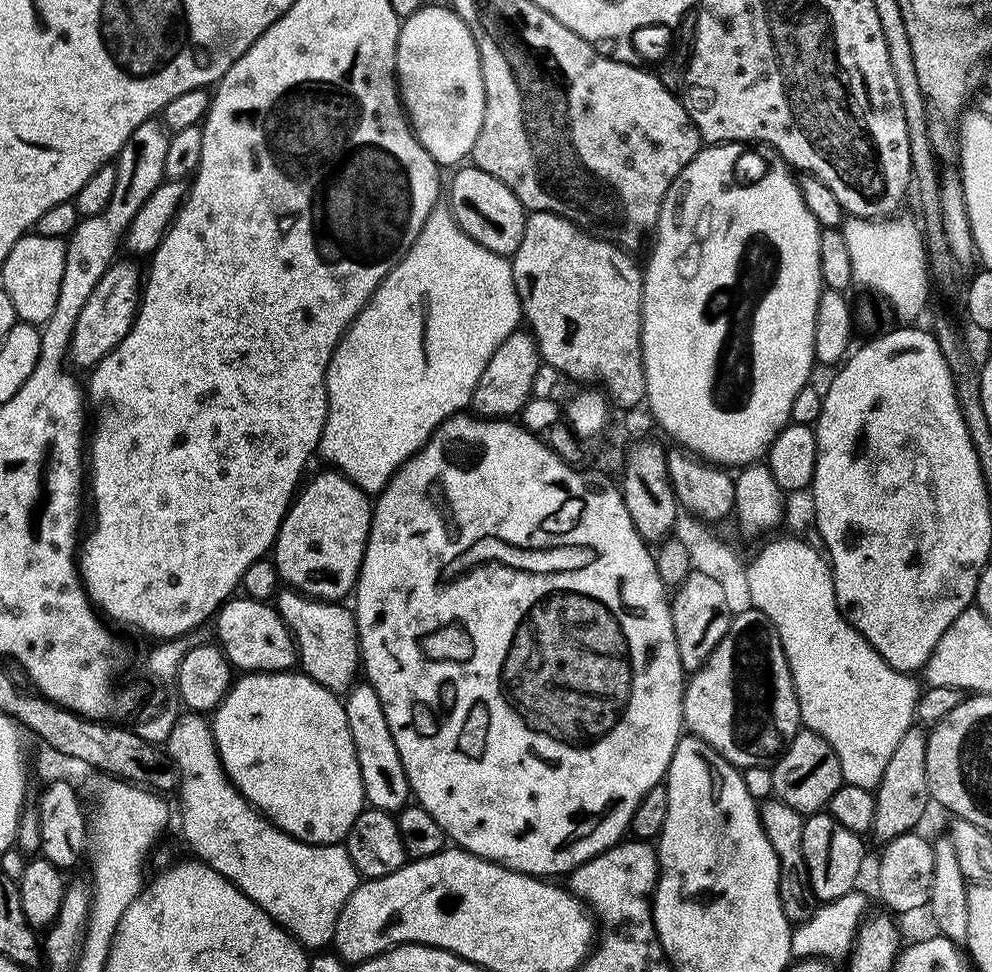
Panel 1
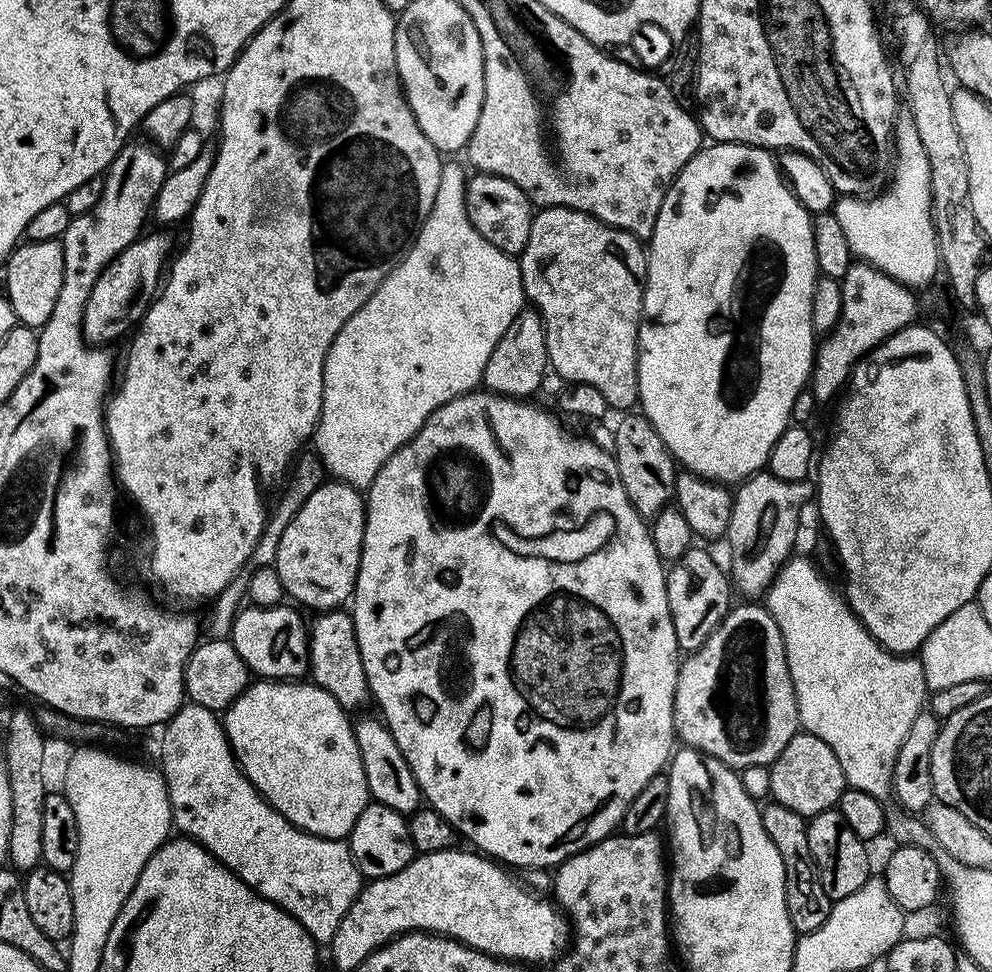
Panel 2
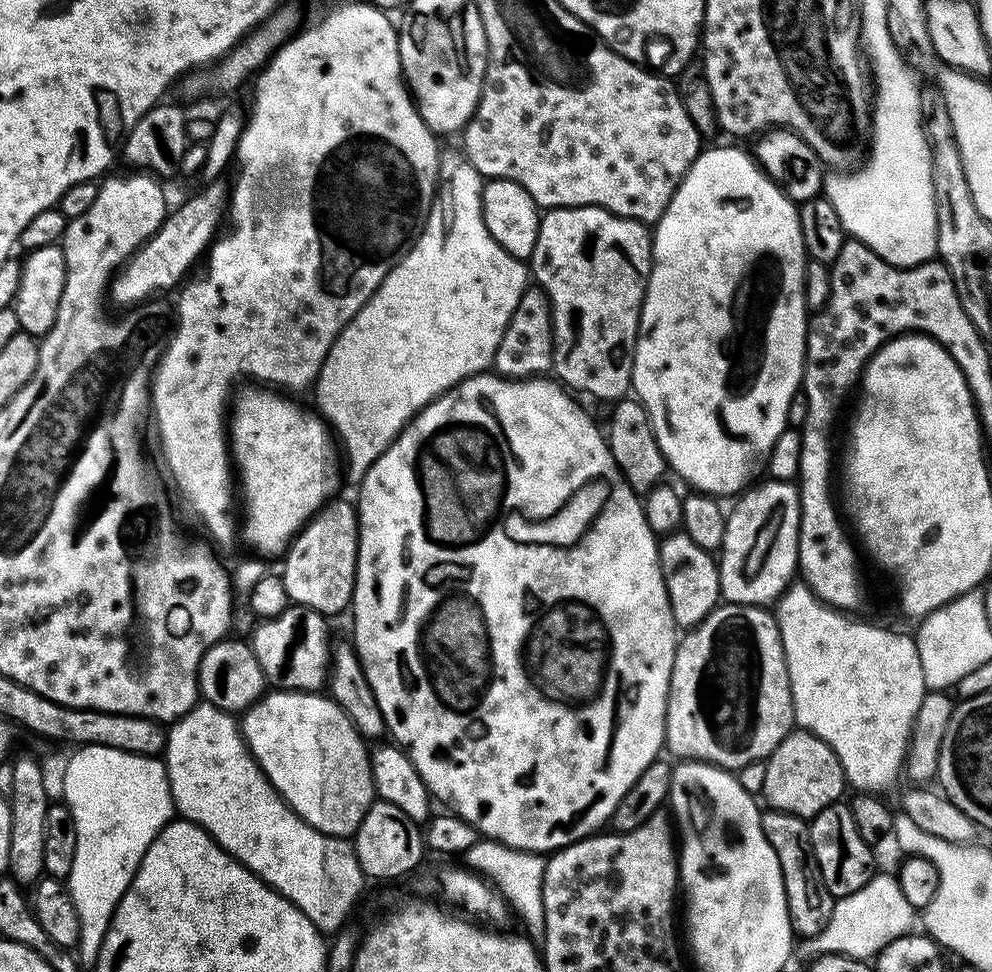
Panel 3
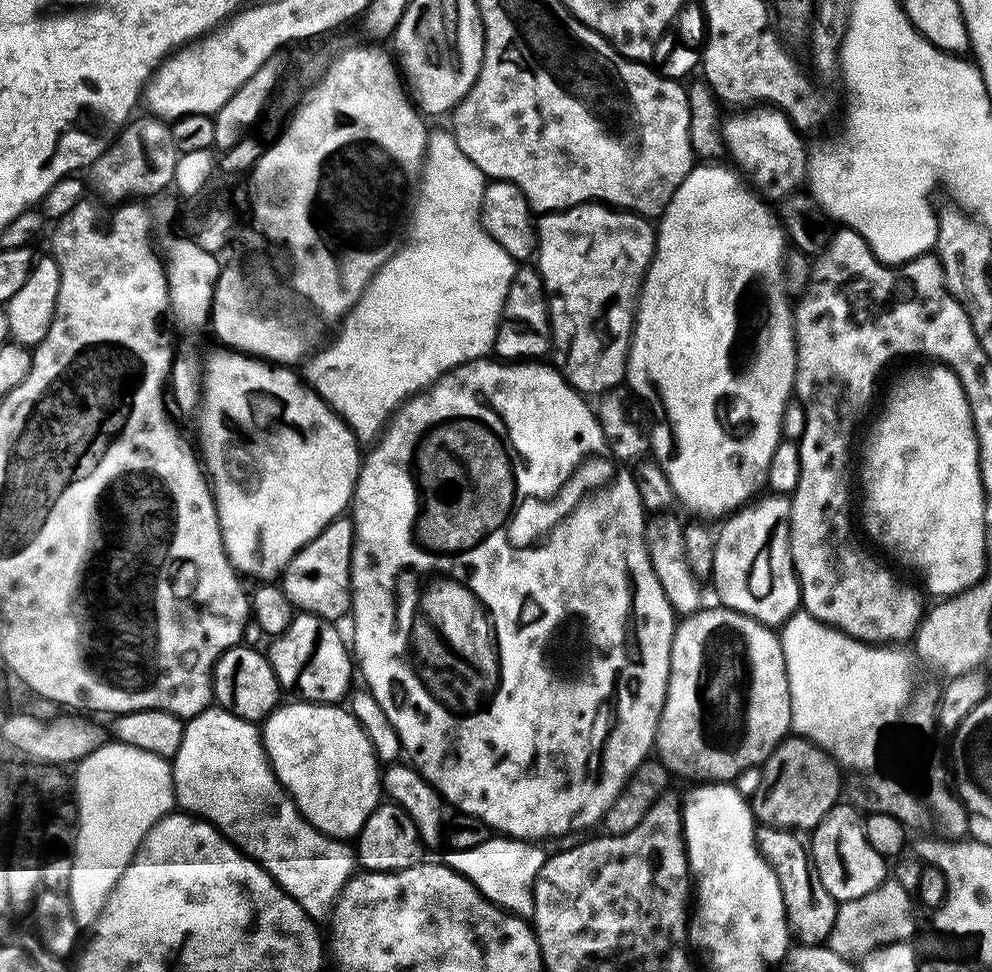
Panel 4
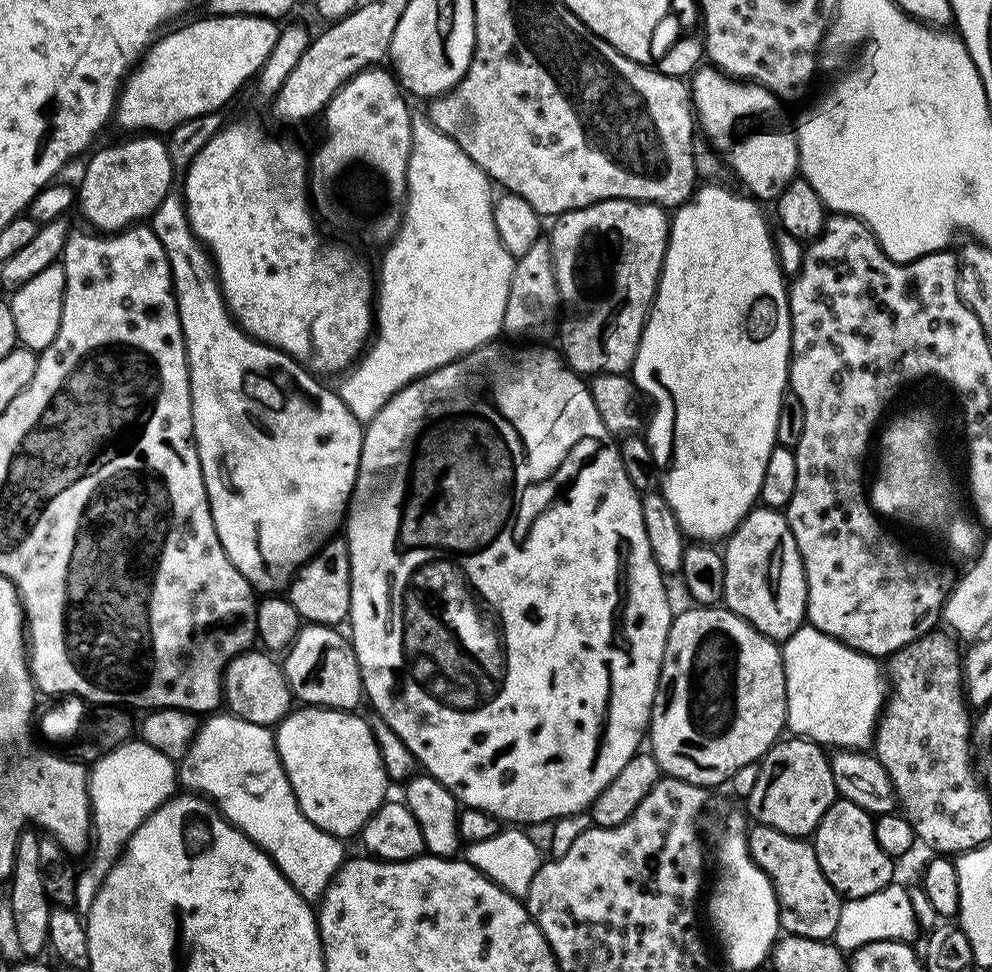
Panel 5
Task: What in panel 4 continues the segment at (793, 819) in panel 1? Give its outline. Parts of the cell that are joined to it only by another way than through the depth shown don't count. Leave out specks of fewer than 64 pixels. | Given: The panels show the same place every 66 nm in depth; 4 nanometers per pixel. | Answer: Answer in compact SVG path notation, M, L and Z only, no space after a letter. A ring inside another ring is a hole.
M760 824L756 830L756 845L778 878L791 935L802 944L824 944L834 930L838 901L826 894L826 886L822 886L822 878L818 878L812 861L809 841L800 836L803 835L799 831L790 828Z

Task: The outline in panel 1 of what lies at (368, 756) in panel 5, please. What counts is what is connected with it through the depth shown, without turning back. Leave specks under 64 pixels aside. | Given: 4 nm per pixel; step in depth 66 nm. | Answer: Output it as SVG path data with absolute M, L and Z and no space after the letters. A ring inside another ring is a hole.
M300 670L249 672L229 687L224 700L211 713L210 723L224 772L263 816L307 844L347 841L366 801L346 710L337 693L326 690Z

